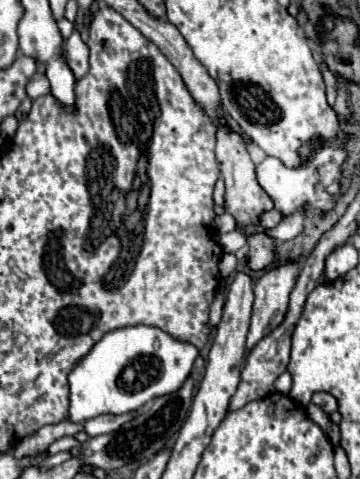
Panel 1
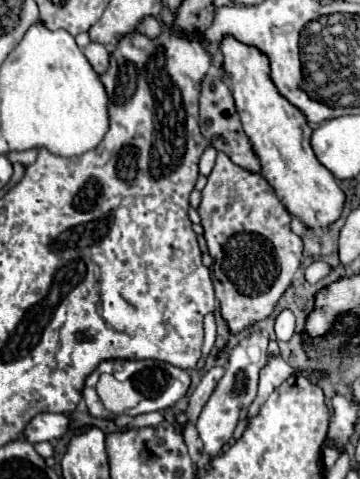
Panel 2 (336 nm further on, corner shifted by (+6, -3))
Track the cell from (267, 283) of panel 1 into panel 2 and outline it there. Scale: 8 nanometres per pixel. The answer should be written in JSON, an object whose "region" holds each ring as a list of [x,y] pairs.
{"region":[[[252,332],[246,340],[242,340],[240,344],[236,344],[230,350],[224,376],[218,382],[216,390],[212,392],[210,400],[206,402],[202,414],[198,416],[198,422],[196,422],[196,428],[198,428],[200,438],[204,442],[204,448],[202,448],[204,454],[216,456],[224,448],[224,444],[232,438],[232,432],[234,432],[234,428],[238,424],[238,418],[240,418],[240,412],[246,410],[254,402],[260,370],[268,362],[266,350],[268,350],[268,338],[262,336],[260,332]]]}

